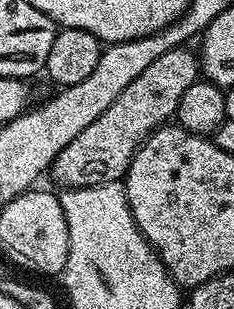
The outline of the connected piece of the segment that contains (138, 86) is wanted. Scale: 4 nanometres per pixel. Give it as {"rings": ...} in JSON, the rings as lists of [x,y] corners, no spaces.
{"rings":[[[189,48],[168,50],[157,61],[148,65],[138,77],[122,89],[109,109],[93,124],[82,129],[70,144],[58,153],[52,162],[50,176],[60,187],[90,188],[94,185],[114,183],[128,171],[137,149],[156,128],[167,124],[177,111],[182,94],[200,75],[199,58]]]}

